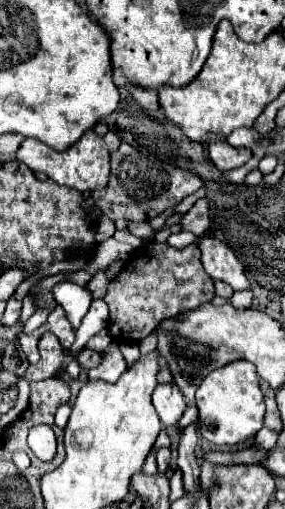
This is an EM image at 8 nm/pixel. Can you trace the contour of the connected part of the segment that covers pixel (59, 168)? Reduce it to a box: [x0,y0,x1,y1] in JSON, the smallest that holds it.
[16,130,110,192]

